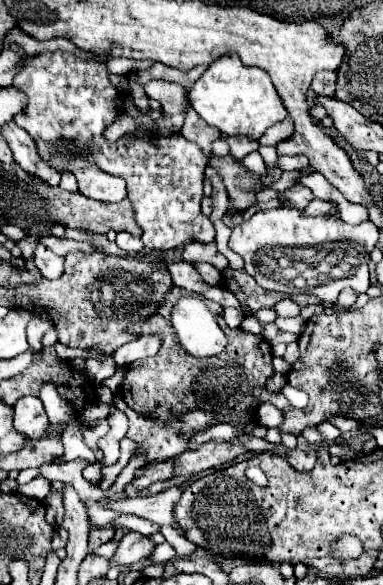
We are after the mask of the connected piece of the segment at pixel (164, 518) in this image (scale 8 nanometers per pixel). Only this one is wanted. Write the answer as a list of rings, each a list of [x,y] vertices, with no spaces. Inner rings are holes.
[[[171,486],[167,490],[163,490],[163,494],[155,494],[155,496],[137,496],[137,498],[117,498],[113,502],[107,502],[105,506],[117,512],[125,512],[125,514],[135,514],[139,518],[157,522],[157,524],[169,524],[175,526],[173,522],[173,506],[175,502],[181,498],[185,486]]]

